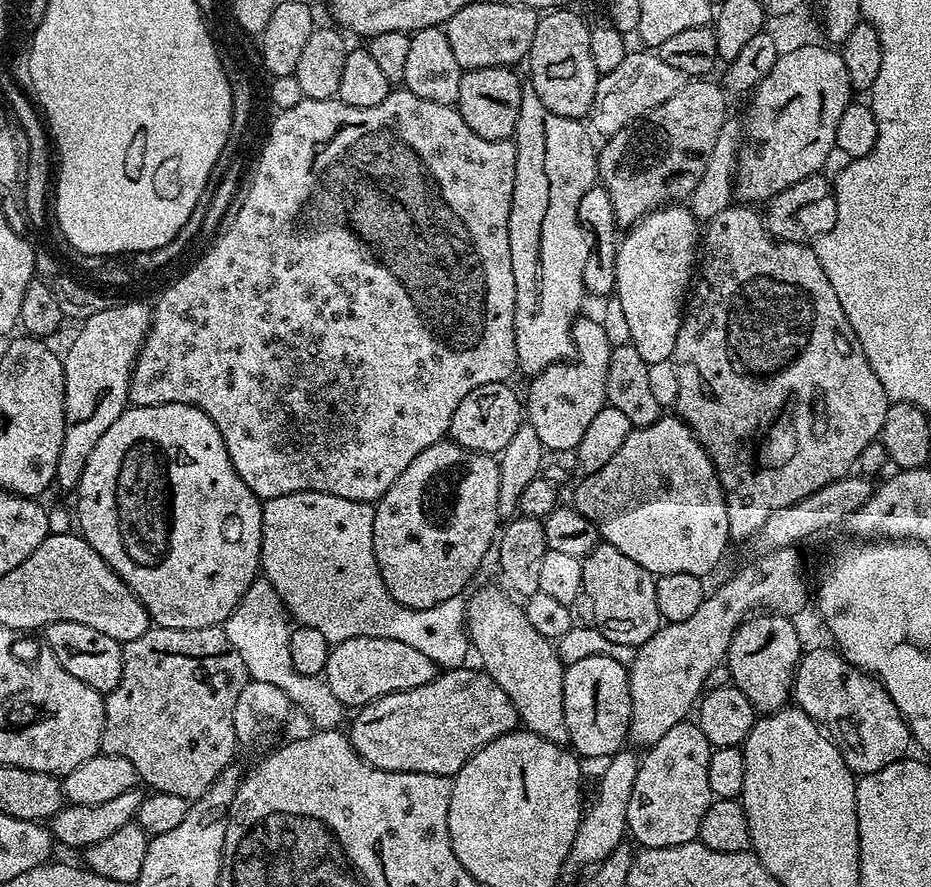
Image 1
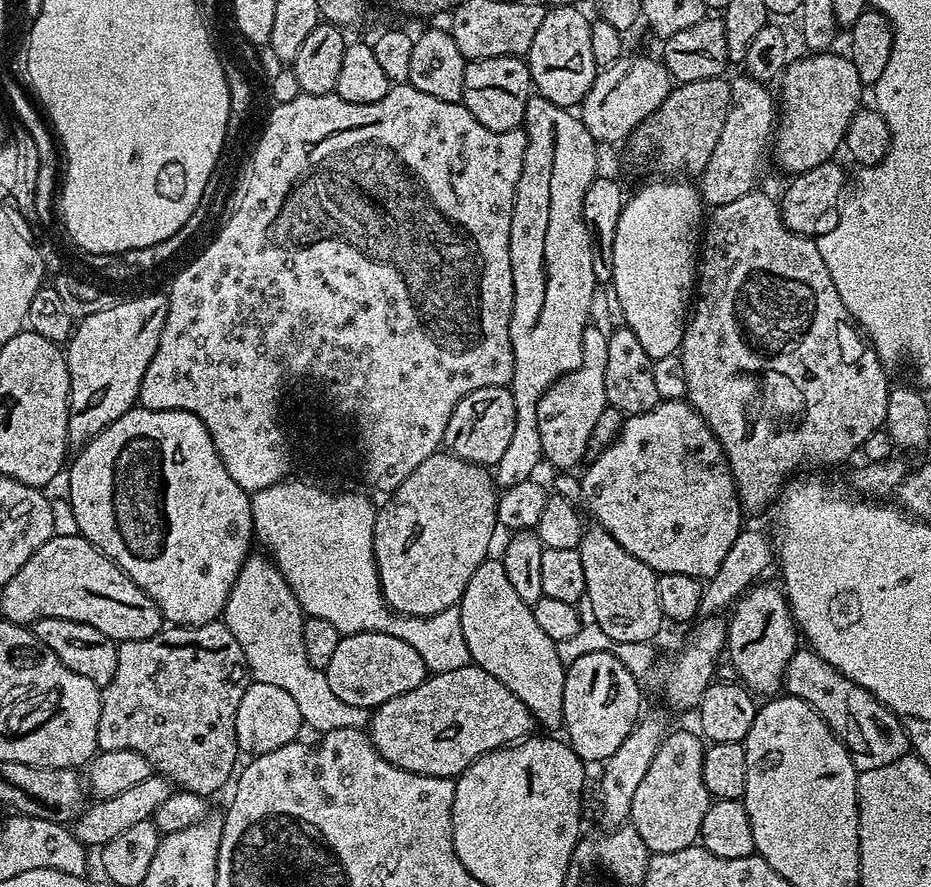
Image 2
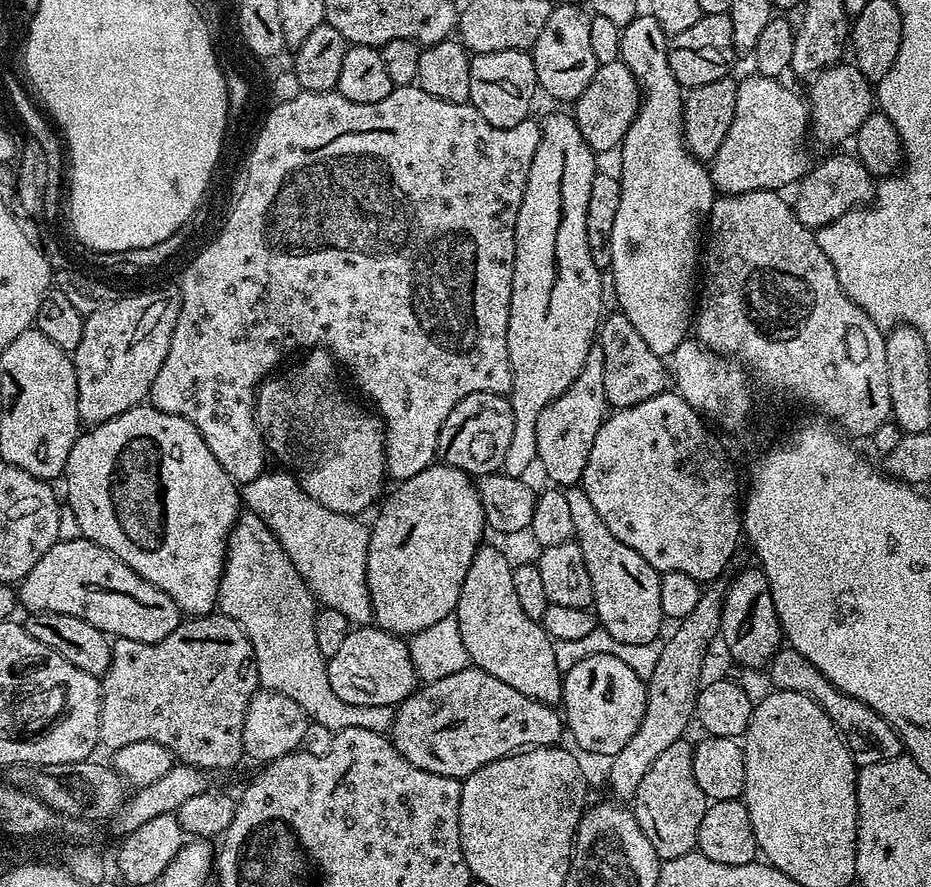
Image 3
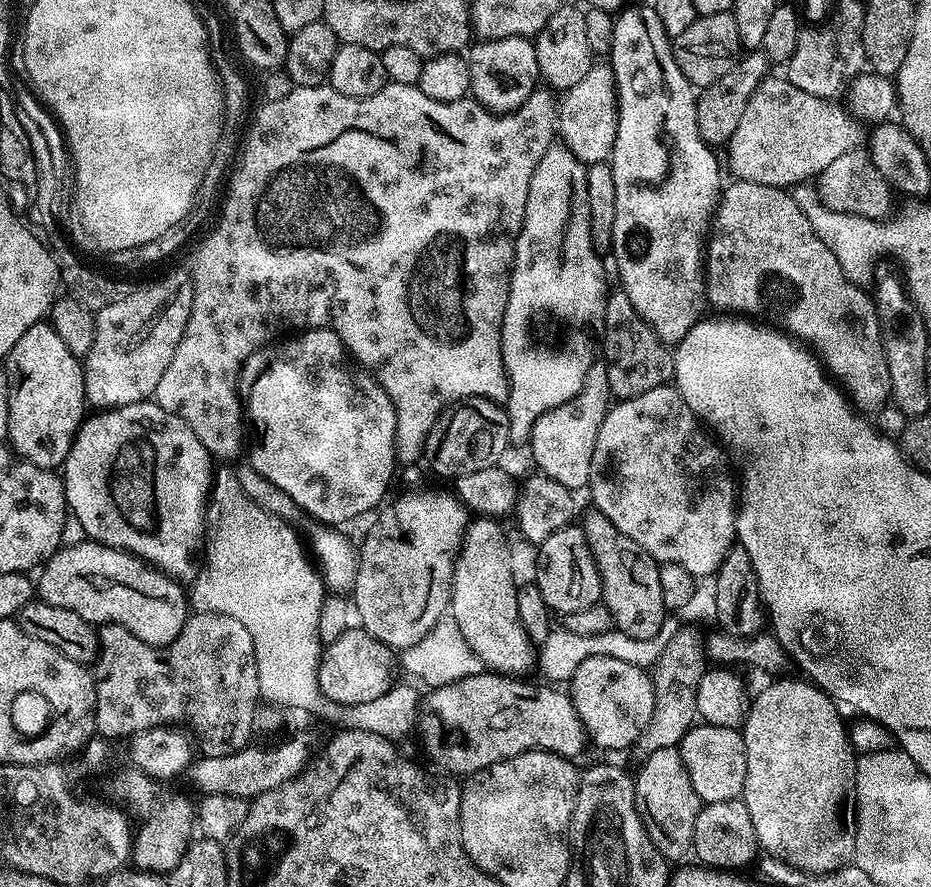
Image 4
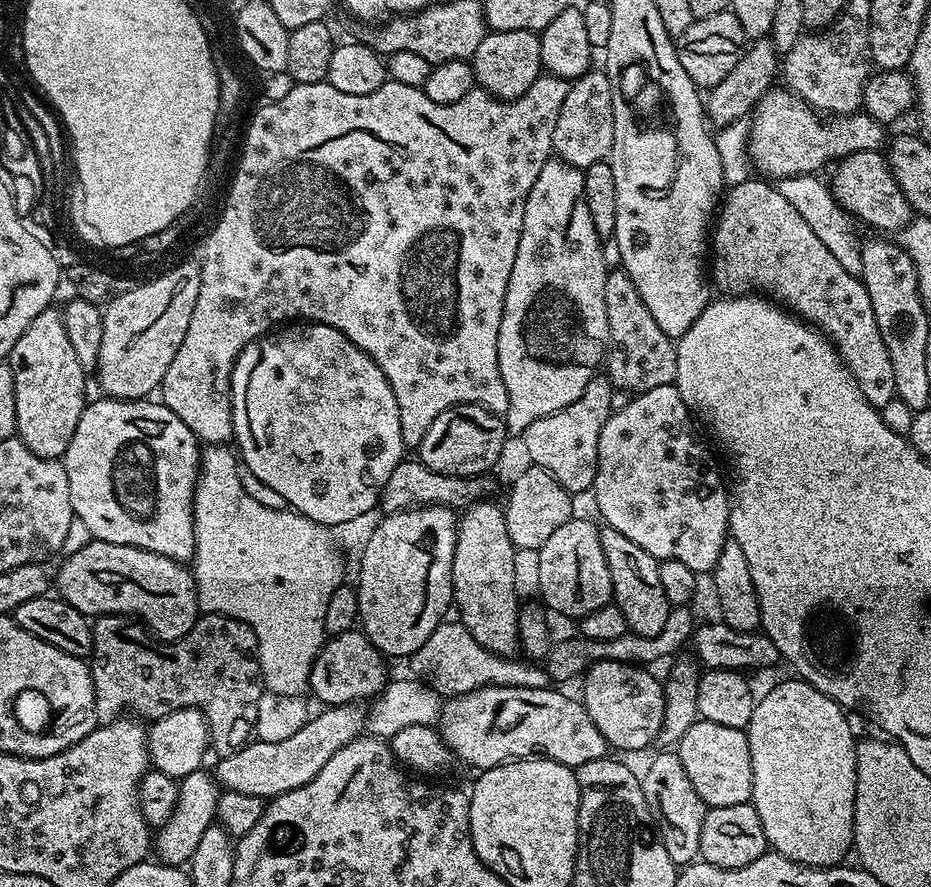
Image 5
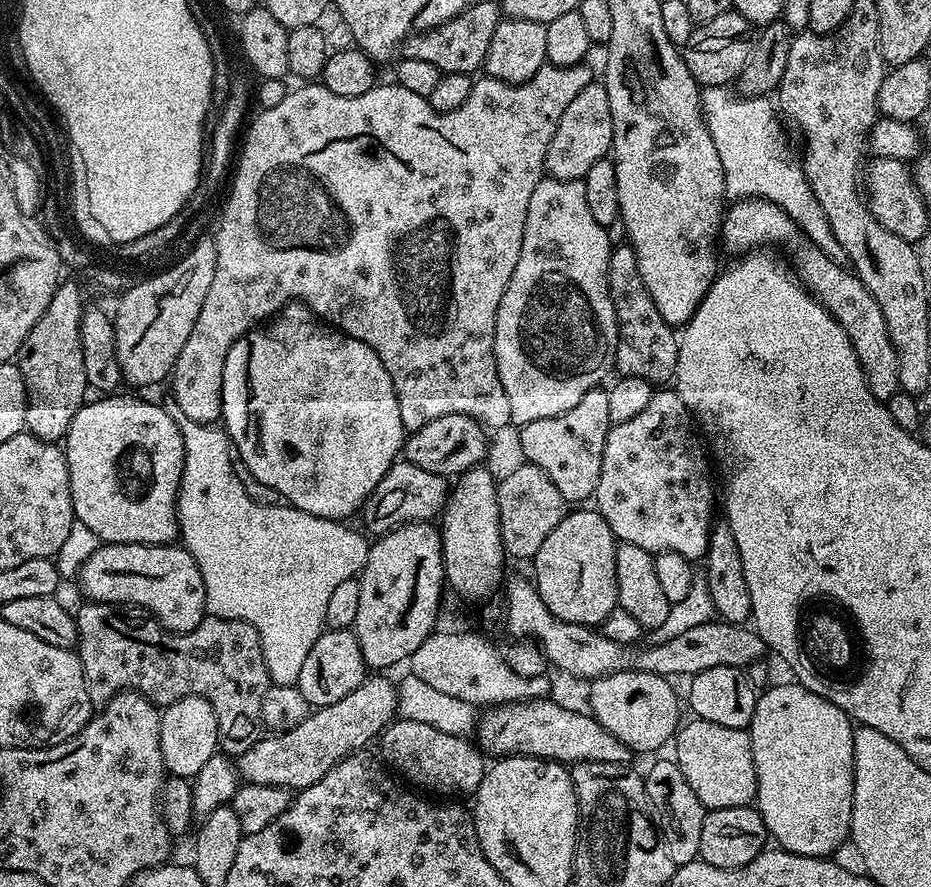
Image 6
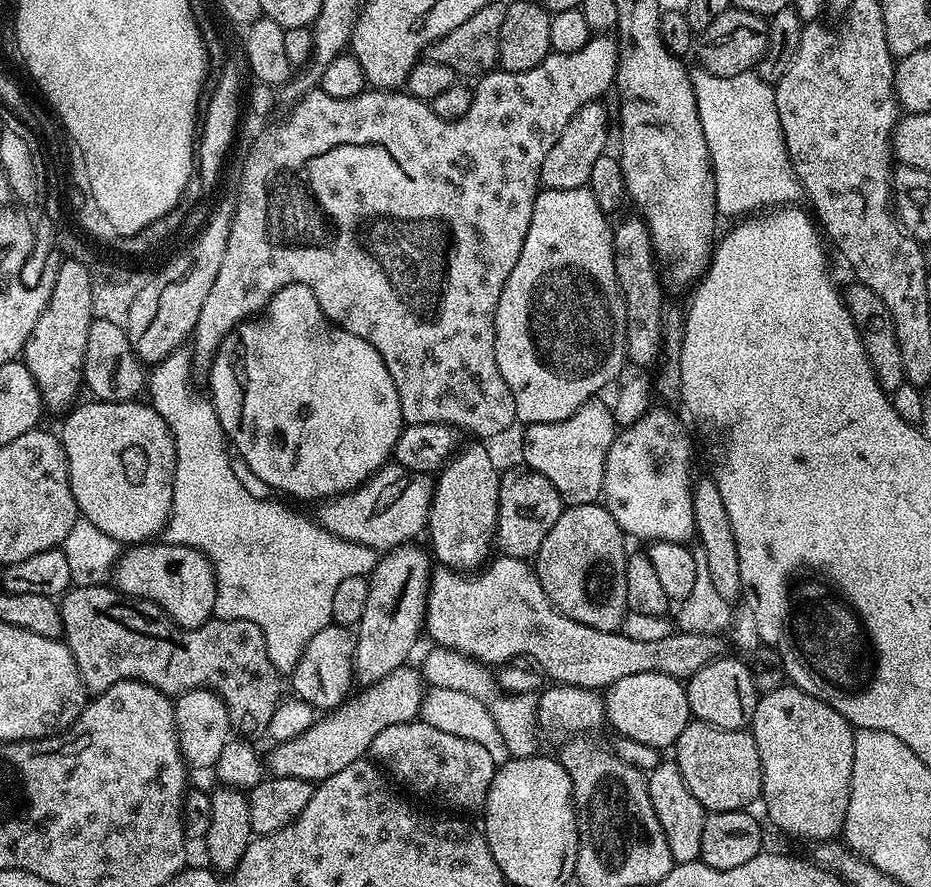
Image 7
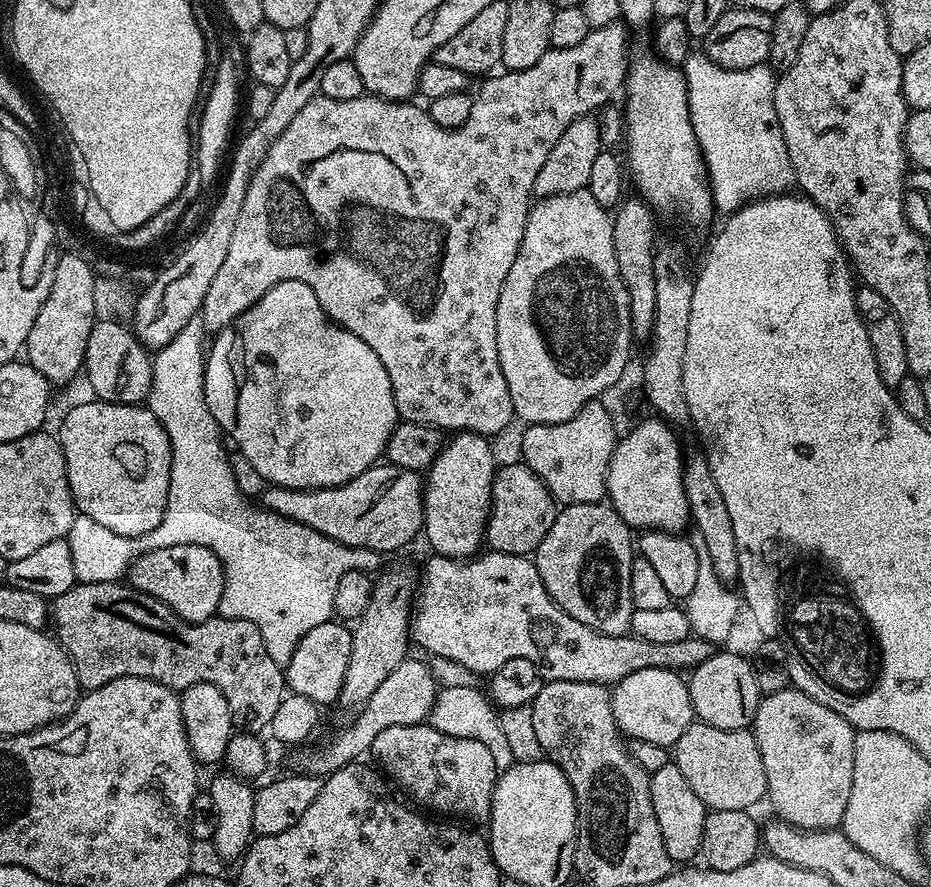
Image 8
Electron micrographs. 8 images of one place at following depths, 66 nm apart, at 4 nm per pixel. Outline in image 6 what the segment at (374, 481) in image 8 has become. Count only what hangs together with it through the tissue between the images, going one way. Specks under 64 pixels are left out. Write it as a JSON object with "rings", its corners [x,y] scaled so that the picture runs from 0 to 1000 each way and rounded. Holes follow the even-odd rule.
{"rings":[[[427,519],[421,523],[388,574],[390,594],[398,603],[409,604],[434,591],[463,587],[476,576],[482,554],[483,546],[478,538],[463,534],[438,520]]]}

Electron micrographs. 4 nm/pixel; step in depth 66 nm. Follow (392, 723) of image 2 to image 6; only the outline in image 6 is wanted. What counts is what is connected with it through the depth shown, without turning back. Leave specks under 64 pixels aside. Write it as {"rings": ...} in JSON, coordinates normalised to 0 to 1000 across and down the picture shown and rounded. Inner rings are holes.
{"rings":[[[593,787],[556,789],[552,794],[534,794],[515,808],[515,842],[530,853],[578,852],[581,857],[595,857],[599,861],[613,864],[625,857],[651,859],[652,861],[678,862],[681,849],[672,837],[664,837],[651,818],[647,818],[631,802],[618,803],[606,794],[596,794]]]}

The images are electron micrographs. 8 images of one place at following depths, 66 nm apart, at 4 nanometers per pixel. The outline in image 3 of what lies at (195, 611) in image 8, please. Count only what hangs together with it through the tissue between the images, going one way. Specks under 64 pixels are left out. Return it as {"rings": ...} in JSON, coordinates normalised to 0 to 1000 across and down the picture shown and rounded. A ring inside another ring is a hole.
{"rings":[[[61,609],[19,658],[19,681],[31,691],[75,692],[105,706],[120,719],[140,719],[144,724],[174,724],[195,698],[193,684],[170,661],[157,656],[118,620],[110,620],[91,609]]]}

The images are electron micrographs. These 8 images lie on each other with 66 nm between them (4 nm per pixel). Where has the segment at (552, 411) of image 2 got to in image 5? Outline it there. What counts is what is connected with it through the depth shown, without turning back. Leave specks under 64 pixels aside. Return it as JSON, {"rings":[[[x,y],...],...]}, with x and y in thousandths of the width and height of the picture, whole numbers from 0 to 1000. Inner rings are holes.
{"rings":[[[637,423],[635,431],[629,435],[629,440],[625,440],[625,444],[617,453],[612,453],[612,458],[578,471],[563,486],[562,494],[566,506],[569,507],[573,524],[591,533],[612,556],[622,557],[622,555],[633,554],[636,550],[636,545],[640,538],[640,522],[642,521],[642,494],[647,489],[647,480],[651,480],[653,470],[660,463],[657,445],[660,445],[660,439],[657,430],[653,427],[652,423]]]}

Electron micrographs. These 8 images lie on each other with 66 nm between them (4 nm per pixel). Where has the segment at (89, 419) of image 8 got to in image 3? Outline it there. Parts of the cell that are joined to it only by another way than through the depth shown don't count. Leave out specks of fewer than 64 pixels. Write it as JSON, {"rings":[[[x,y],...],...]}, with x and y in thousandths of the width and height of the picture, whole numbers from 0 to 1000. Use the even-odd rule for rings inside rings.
{"rings":[[[147,458],[114,476],[96,481],[83,492],[79,503],[75,507],[75,516],[71,516],[67,541],[68,545],[73,545],[71,572],[79,575],[79,584],[84,584],[86,603],[89,608],[110,616],[110,620],[118,620],[118,625],[122,625],[122,629],[135,634],[135,638],[140,638],[140,643],[144,643],[146,647],[157,652],[157,656],[161,656],[165,661],[170,661],[170,665],[183,670],[185,678],[193,684],[194,691],[201,692],[203,696],[222,694],[233,684],[236,670],[236,648],[241,645],[241,629],[245,621],[245,603],[249,601],[249,595],[253,592],[253,583],[260,576],[260,565],[253,542],[247,540],[243,530],[238,530],[238,525],[234,525],[234,516],[230,516],[230,512],[226,512],[226,503],[221,503],[217,489],[213,489],[213,485],[207,478],[200,476],[200,471],[171,464],[169,460],[162,458]]]}

